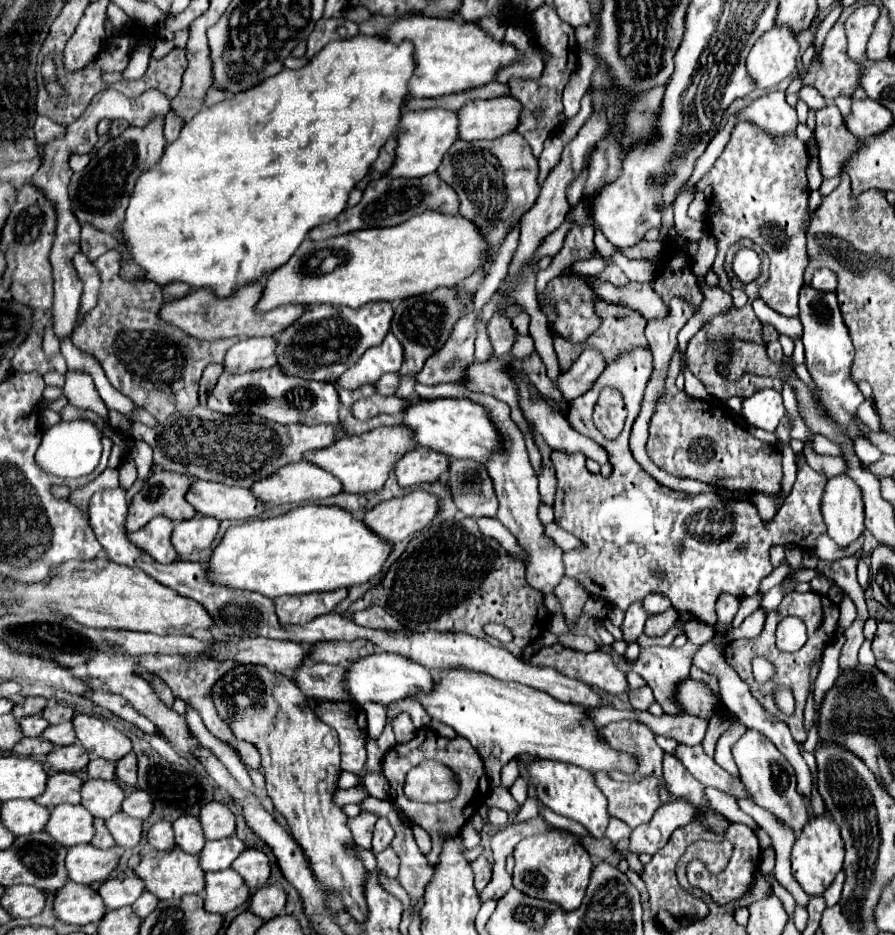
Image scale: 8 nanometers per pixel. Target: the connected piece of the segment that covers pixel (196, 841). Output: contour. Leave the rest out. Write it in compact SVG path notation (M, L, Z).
M180 816L180 820L174 822L174 832L176 844L188 854L200 854L206 844L202 824L196 816Z

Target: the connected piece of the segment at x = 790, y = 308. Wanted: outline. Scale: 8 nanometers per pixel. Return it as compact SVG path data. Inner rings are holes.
M740 122L736 124L728 146L714 162L712 170L696 184L696 188L710 186L706 224L718 246L712 270L720 278L720 288L731 288L722 268L728 246L738 242L738 236L750 238L768 254L772 262L778 262L778 278L772 278L764 286L764 304L788 318L798 316L798 292L808 264L804 248L804 222L810 220L810 188L806 178L808 160L810 156L806 144L798 140L796 132L792 132L792 136L784 136L784 140L772 140L772 136L756 128L756 124Z

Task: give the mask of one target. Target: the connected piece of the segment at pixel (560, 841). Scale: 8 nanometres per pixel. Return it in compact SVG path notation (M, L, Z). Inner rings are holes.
M552 830L548 834L524 838L514 848L514 858L516 858L516 866L512 872L514 888L532 898L542 898L560 904L566 910L576 910L580 906L594 866L588 852L578 844L578 840L572 834Z

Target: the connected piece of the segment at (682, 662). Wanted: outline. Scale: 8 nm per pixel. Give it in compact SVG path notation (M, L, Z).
M686 642L682 648L674 648L674 646L652 646L652 648L648 648L648 652L640 652L638 662L630 663L625 659L621 659L611 647L605 648L605 652L610 654L613 662L620 671L630 672L630 670L634 670L642 678L644 676L648 678L646 684L652 688L656 702L662 706L664 714L670 714L670 716L680 716L682 714L680 704L676 704L676 688L678 688L680 682L684 682L684 678L688 678L688 672L690 672L690 666L692 666L692 656L694 656L696 650L698 650L698 646L694 646L690 642Z

